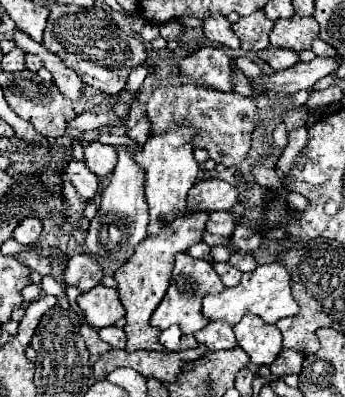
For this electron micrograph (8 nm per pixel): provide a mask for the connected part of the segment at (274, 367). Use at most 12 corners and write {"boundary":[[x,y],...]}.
{"boundary":[[285,348],[259,376],[299,374],[301,352]]}

